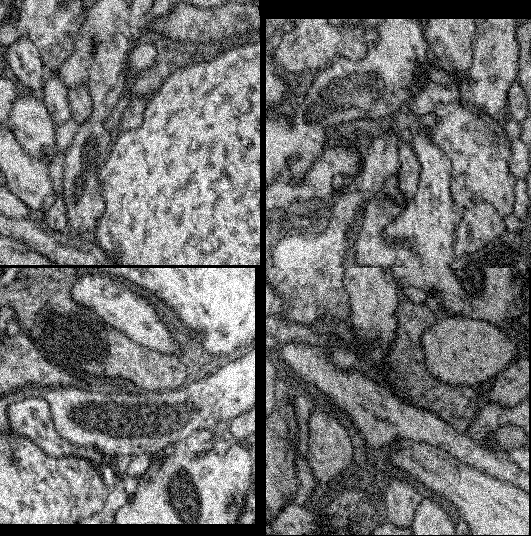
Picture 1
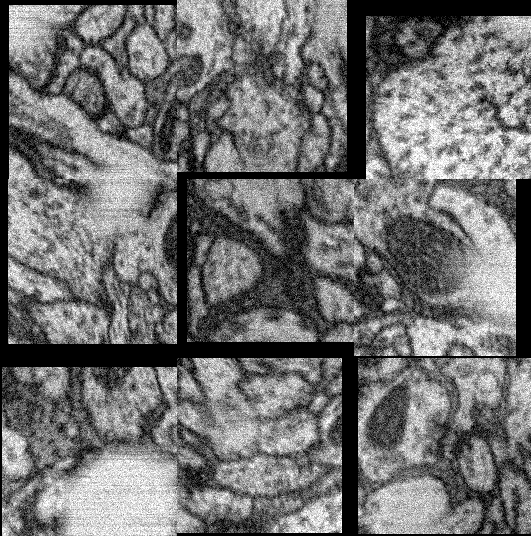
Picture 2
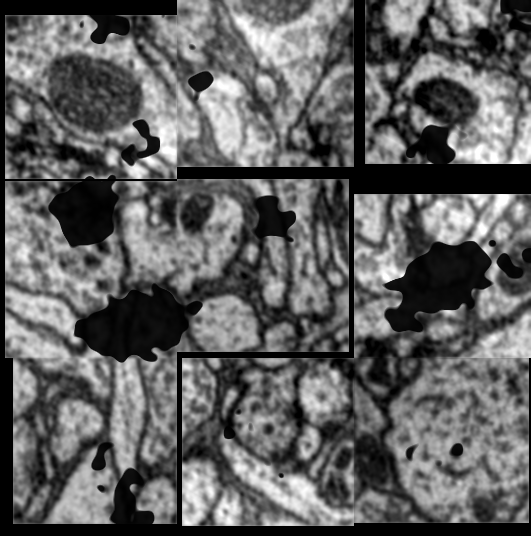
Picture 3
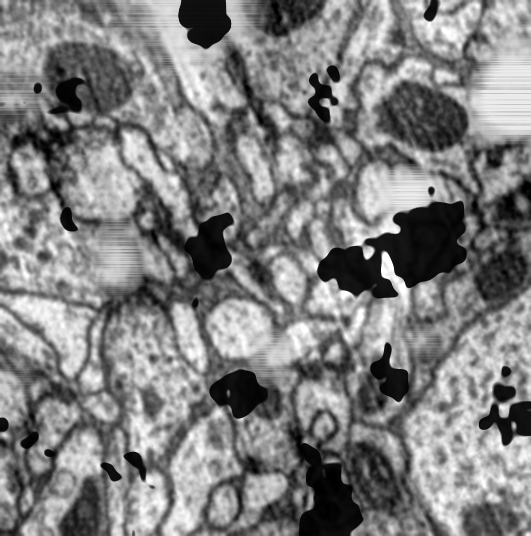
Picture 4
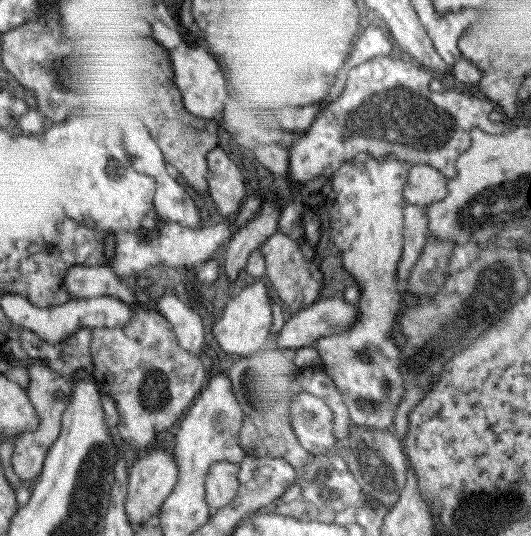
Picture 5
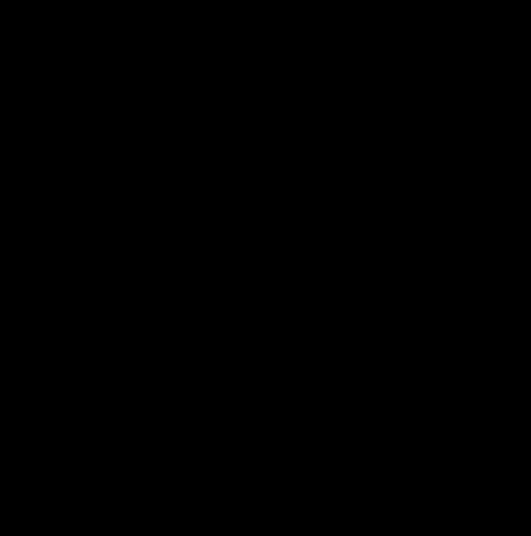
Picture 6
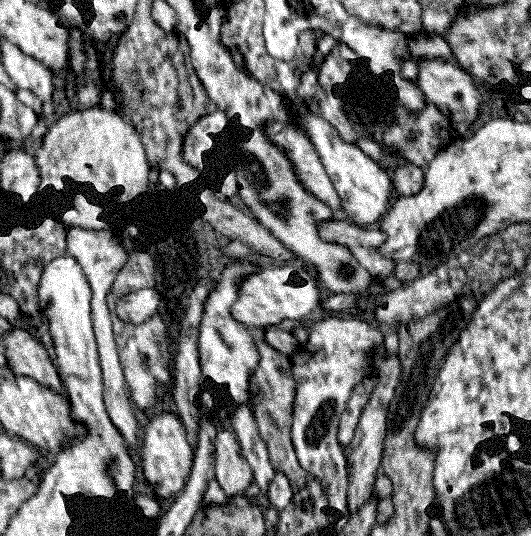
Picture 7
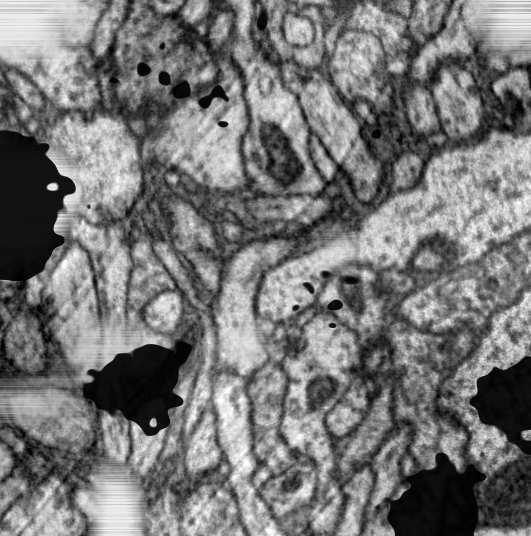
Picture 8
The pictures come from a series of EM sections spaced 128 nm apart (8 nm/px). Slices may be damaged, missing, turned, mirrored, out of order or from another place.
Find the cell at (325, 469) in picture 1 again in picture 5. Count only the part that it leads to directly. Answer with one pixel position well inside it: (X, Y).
(50, 395)

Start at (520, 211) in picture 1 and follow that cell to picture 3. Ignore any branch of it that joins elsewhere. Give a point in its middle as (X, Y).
(504, 229)

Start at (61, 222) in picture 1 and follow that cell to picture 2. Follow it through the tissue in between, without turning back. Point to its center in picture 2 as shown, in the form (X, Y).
(144, 134)

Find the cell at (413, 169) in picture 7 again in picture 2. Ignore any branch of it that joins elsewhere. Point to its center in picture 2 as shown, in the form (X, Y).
(274, 393)

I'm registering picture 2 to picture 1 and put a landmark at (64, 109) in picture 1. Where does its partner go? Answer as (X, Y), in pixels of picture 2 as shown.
(164, 34)

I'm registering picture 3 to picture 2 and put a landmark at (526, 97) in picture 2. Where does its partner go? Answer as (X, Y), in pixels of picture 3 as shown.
(502, 419)

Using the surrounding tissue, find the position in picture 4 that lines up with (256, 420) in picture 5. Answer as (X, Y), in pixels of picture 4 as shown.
(256, 428)

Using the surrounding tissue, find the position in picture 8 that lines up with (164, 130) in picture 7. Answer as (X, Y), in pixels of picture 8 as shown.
(164, 121)

